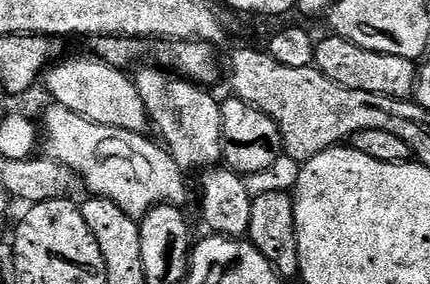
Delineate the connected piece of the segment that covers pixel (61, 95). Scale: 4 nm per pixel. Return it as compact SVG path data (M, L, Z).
M90 57L64 58L46 72L43 79L53 101L60 107L71 109L75 114L95 124L127 129L143 133L150 126L146 105L138 93L136 82L124 70L107 66L101 60Z

